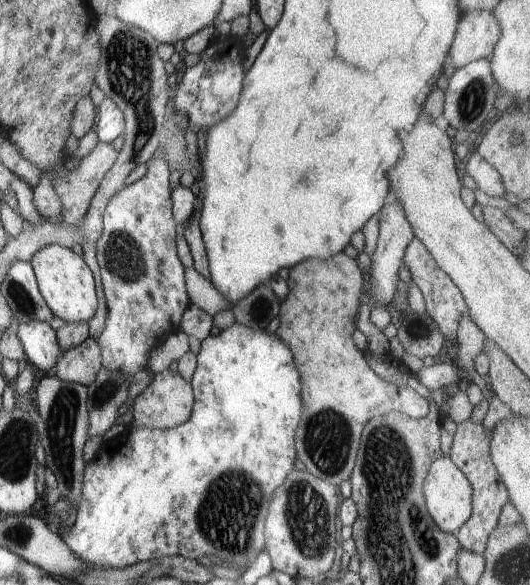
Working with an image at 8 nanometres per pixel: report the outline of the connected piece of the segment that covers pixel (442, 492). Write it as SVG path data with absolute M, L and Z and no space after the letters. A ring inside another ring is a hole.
M442 454L439 459L429 463L421 491L425 509L439 531L455 534L459 527L462 527L465 521L469 520L471 516L471 485L449 457Z

